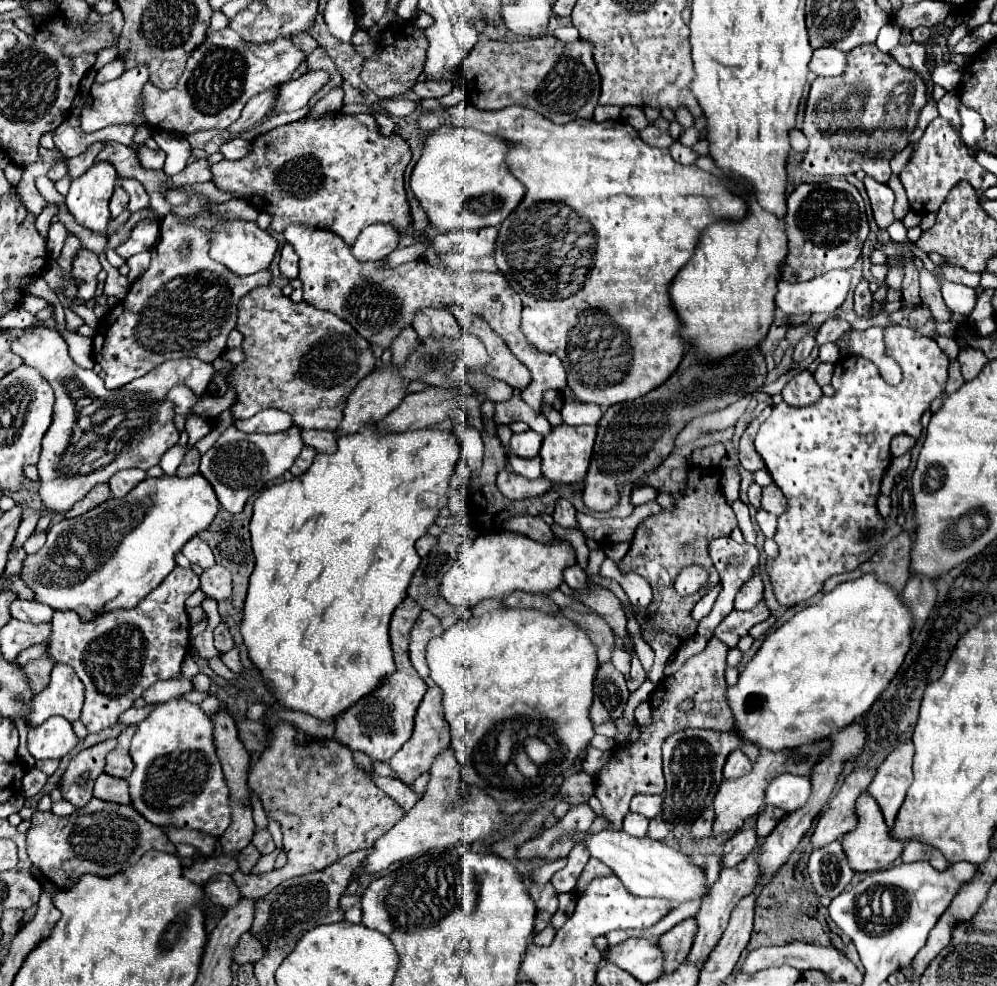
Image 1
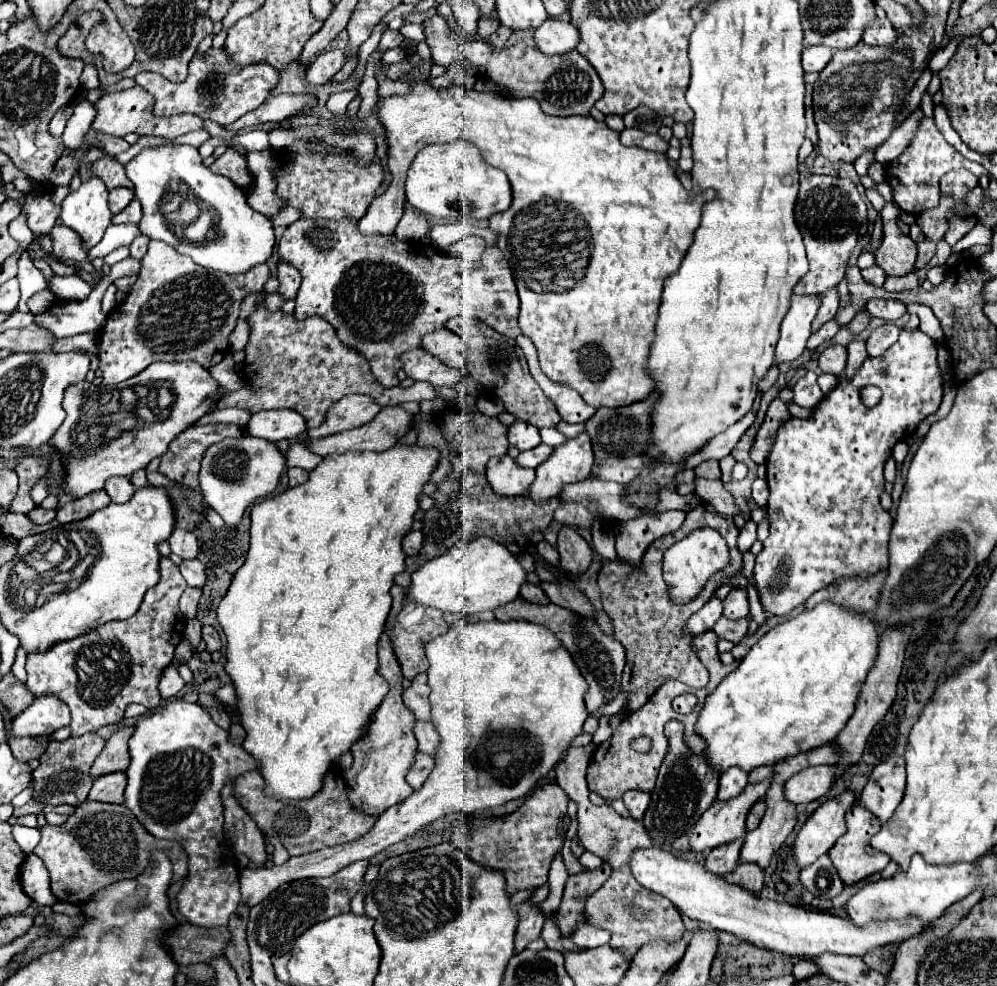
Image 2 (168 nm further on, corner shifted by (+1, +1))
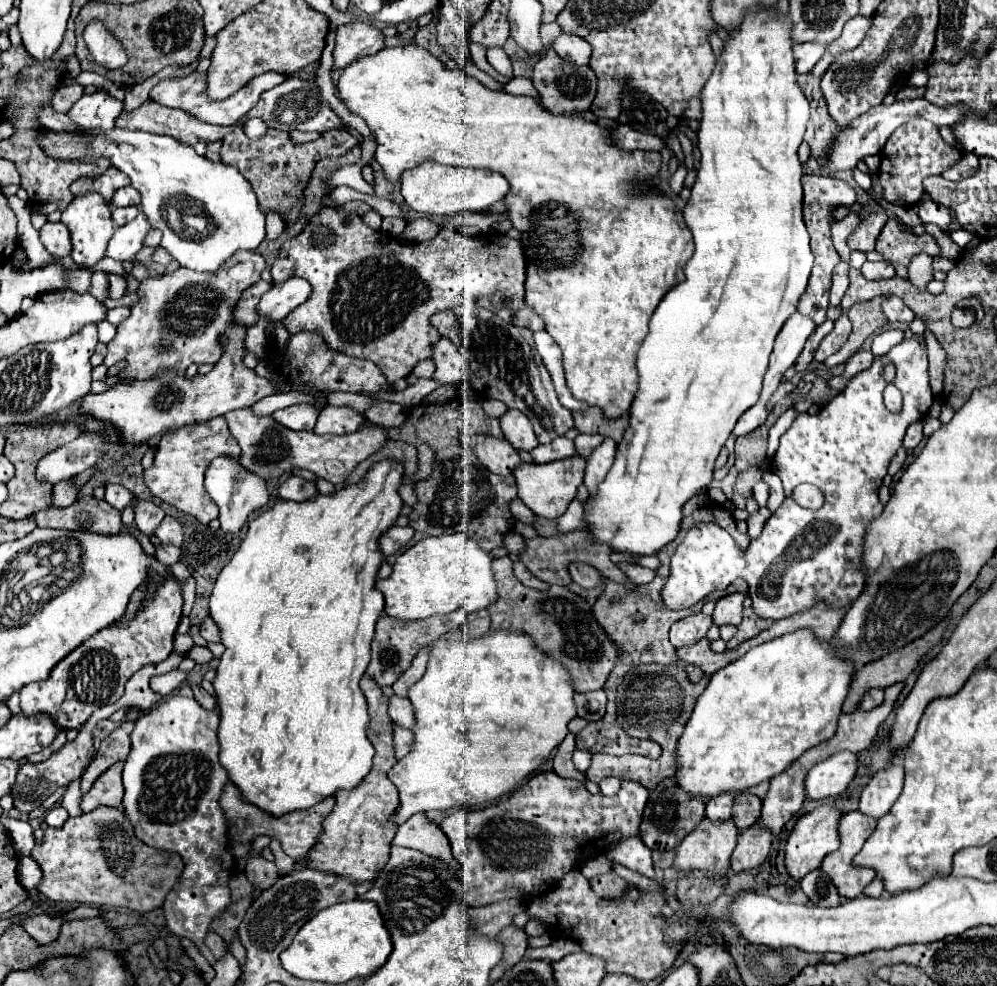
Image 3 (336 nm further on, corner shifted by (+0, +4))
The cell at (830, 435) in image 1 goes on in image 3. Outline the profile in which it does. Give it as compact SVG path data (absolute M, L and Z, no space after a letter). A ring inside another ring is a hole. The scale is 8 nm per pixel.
M920 335L912 339L904 339L900 345L896 345L888 355L876 357L874 363L858 373L844 391L840 391L834 399L830 399L826 405L820 407L816 415L802 413L794 419L790 429L780 437L780 447L772 459L770 471L774 471L786 489L786 501L770 515L766 521L762 533L750 541L750 545L742 551L736 541L718 525L712 523L700 523L688 531L684 541L678 545L668 583L662 591L662 599L668 609L688 609L708 597L714 591L724 591L728 583L742 577L748 583L748 593L752 597L752 611L760 619L786 619L800 611L806 611L814 603L824 601L830 607L846 609L852 601L858 599L858 595L864 589L864 573L862 573L862 543L866 535L866 527L872 519L882 513L884 505L878 501L878 489L882 485L884 475L888 473L888 465L896 451L902 447L904 433L910 423L918 421L930 411L930 405L934 401L930 383L928 383L928 353L920 345ZM884 365L896 367L894 385L904 395L904 407L900 415L890 413L884 407L882 391L886 387L886 379L882 375ZM800 483L812 483L820 487L826 501L818 511L810 511L804 507L798 507L798 503L790 497L792 489Z

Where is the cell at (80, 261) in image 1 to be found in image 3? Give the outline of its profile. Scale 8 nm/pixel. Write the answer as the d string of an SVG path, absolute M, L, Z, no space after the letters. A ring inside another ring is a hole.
M46 221L44 227L40 229L40 239L50 255L56 257L70 255L70 233L66 231L66 227L62 227L62 223Z

